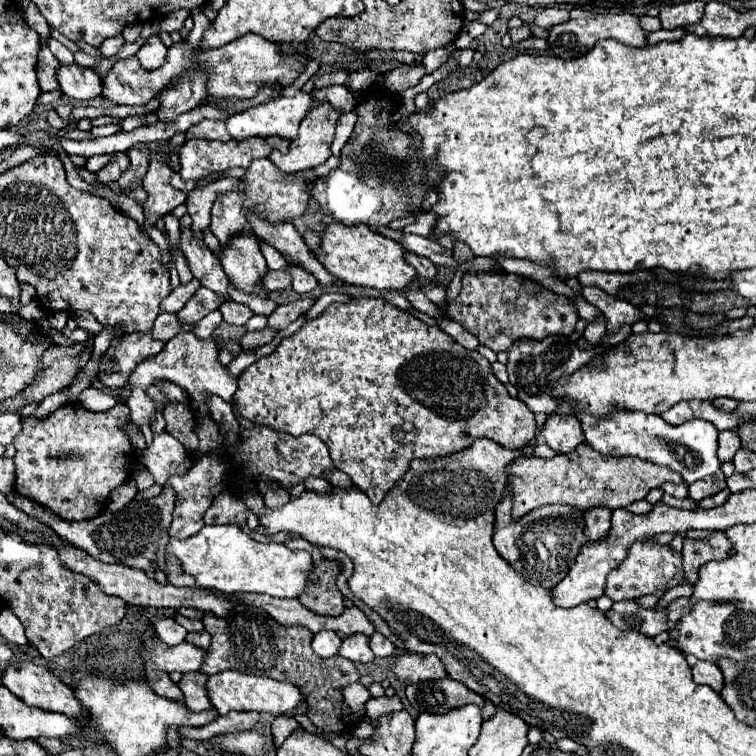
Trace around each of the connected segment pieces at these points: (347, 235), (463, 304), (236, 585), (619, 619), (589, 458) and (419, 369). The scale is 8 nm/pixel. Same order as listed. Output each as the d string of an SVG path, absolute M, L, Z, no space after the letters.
M331 222L321 236L321 244L313 254L325 266L331 276L345 284L353 286L369 286L377 290L403 290L411 280L415 280L417 272L403 260L403 248L399 242L373 232L369 226L345 226L339 222Z
M501 272L498 274L463 274L463 288L455 300L449 300L441 310L451 320L459 322L471 332L479 344L493 352L507 352L509 346L519 338L543 340L549 334L573 334L579 320L577 308L571 298L557 296L551 290L541 290L537 298L529 298L521 290L521 276Z
M203 526L199 534L187 540L169 540L167 554L181 560L183 570L195 576L203 588L217 588L225 594L259 592L275 598L299 598L313 570L311 554L305 550L289 550L285 544L261 544L247 536L239 526Z
M635 600L615 602L607 612L607 618L611 618L611 622L621 630L637 630L651 638L669 630L667 608L643 608L637 606Z
M587 444L577 446L575 452L557 454L549 460L521 456L511 466L507 466L507 470L507 488L513 494L513 518L521 518L523 514L547 504L569 504L583 512L593 506L607 506L617 510L631 502L643 500L649 490L659 488L665 482L683 482L681 474L665 470L663 466L653 466L653 462L641 462L639 458L609 458L597 454L597 450Z
M361 298L361 300L351 300L347 304L331 304L323 310L323 314L319 314L313 320L307 320L293 336L283 338L279 342L279 346L263 356L257 358L249 368L245 368L239 376L237 382L237 392L233 396L233 404L237 408L237 414L241 414L243 418L257 422L261 426L279 430L279 432L289 432L291 436L301 436L301 434L315 434L319 436L331 454L331 460L335 464L335 468L343 470L345 474L349 474L349 478L353 480L353 486L357 486L361 492L365 492L369 496L369 500L373 504L379 504L383 500L383 496L387 494L387 490L393 488L393 484L407 472L409 462L413 458L435 458L435 456L449 456L453 452L459 452L463 448L467 448L473 440L477 438L491 438L495 442L499 442L505 448L523 448L523 446L535 446L535 438L537 438L537 424L535 424L535 416L533 412L517 398L511 398L505 390L505 386L493 376L491 372L491 364L487 358L483 358L477 350L467 350L461 344L457 344L449 334L445 334L443 330L439 330L439 326L427 326L425 322L421 322L419 318L415 318L413 314L395 308L393 304L381 300L381 298Z

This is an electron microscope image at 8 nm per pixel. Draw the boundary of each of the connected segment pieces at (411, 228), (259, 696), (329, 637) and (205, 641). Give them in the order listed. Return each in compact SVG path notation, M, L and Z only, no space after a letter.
M421 212L421 214L417 214L417 220L413 224L403 228L403 232L411 232L411 234L421 234L421 236L433 238L435 222L437 222L437 214L435 212Z
M227 670L227 672L219 672L215 676L209 676L207 680L207 696L209 702L213 704L213 708L219 714L227 714L231 710L255 710L255 712L269 712L273 716L281 716L289 710L295 710L295 706L299 702L303 702L303 694L297 686L293 686L291 682L279 682L273 678L265 678L265 676L251 676L251 674L241 674L235 670Z
M323 630L323 632L313 636L313 644L311 646L313 646L317 656L331 658L331 656L337 654L337 650L341 646L341 638L335 632L331 632L331 630Z
M203 630L203 632L189 632L185 640L191 642L191 644L195 644L195 646L199 646L199 648L203 648L203 650L207 650L211 636L209 636L205 630Z

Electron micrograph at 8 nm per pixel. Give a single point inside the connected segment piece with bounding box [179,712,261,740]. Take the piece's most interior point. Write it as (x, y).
(234, 722)

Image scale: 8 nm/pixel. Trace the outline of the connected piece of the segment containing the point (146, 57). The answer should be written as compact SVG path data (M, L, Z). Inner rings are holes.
M159 36L147 38L137 52L137 58L139 58L141 66L147 68L147 70L155 70L155 68L163 66L165 56L167 56L167 48L165 48L165 44L161 42Z

